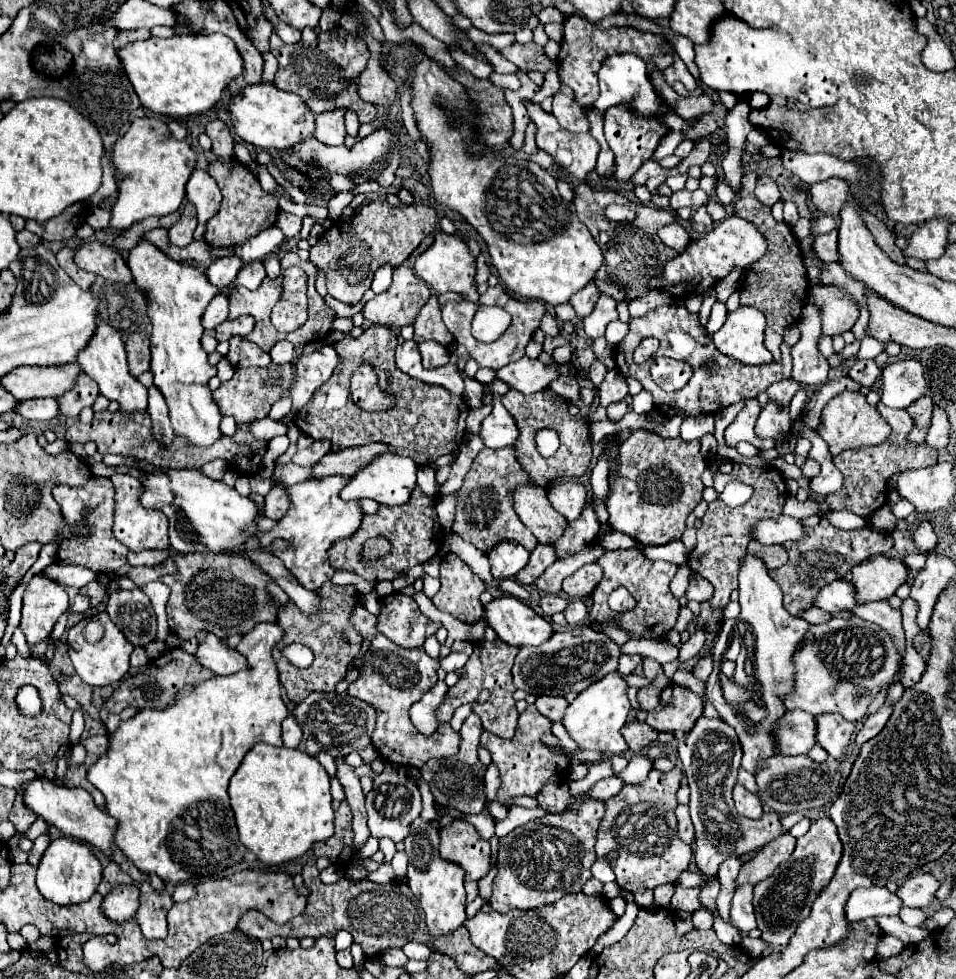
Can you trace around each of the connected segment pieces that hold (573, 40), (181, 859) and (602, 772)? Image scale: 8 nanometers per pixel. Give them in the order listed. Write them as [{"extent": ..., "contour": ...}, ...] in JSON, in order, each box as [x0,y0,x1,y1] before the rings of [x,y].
[{"extent":[557,16,663,108],"contour":[[[571,16],[565,20],[565,34],[563,34],[563,42],[561,42],[561,50],[557,56],[559,62],[559,76],[561,76],[561,84],[569,86],[575,94],[575,102],[583,108],[591,108],[593,100],[597,100],[599,96],[599,86],[597,86],[597,68],[601,66],[601,62],[607,56],[613,54],[623,54],[623,52],[631,52],[637,54],[643,60],[649,60],[649,56],[657,56],[661,54],[661,46],[663,46],[663,38],[651,32],[641,32],[635,28],[609,28],[609,30],[601,30],[597,26],[593,26],[591,22],[581,20],[579,16]]]},{"extent":[87,622,289,884],"contour":[[[261,622],[261,624],[253,626],[247,634],[243,634],[241,642],[237,644],[237,650],[247,658],[247,664],[249,664],[247,670],[241,670],[241,672],[235,672],[235,674],[229,674],[229,676],[213,676],[209,680],[201,680],[197,684],[185,686],[185,688],[181,688],[181,692],[177,692],[173,704],[169,704],[167,708],[161,708],[161,710],[157,710],[157,708],[143,708],[143,710],[139,710],[133,718],[121,722],[119,728],[113,734],[109,734],[109,748],[107,748],[107,752],[87,770],[87,780],[105,796],[107,814],[111,814],[117,820],[117,830],[115,830],[115,836],[113,836],[117,848],[141,872],[155,872],[165,884],[179,884],[179,882],[187,882],[187,880],[189,882],[197,882],[197,880],[209,880],[215,874],[223,872],[225,868],[235,866],[235,864],[239,864],[243,860],[243,854],[247,852],[247,848],[239,842],[239,836],[237,836],[237,826],[235,826],[233,810],[231,810],[229,796],[227,796],[227,784],[229,784],[229,778],[239,768],[239,764],[243,762],[245,754],[255,744],[267,742],[271,746],[283,746],[283,740],[281,740],[281,720],[289,712],[287,712],[287,706],[285,706],[285,702],[281,698],[279,670],[277,670],[277,664],[273,660],[273,648],[281,642],[281,638],[283,638],[283,630],[279,628],[277,622]]]},{"extent":[569,758,613,792],"contour":[[[603,758],[601,762],[595,762],[591,768],[589,768],[589,774],[583,778],[583,780],[577,780],[577,782],[569,782],[569,788],[573,788],[573,792],[583,792],[585,788],[591,788],[595,782],[603,780],[603,778],[609,778],[613,776],[613,768],[611,768],[611,762],[609,758]]]}]

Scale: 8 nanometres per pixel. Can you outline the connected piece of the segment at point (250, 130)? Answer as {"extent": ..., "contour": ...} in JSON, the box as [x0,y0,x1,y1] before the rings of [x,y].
{"extent":[227,84,315,150],"contour":[[[251,84],[249,88],[243,88],[237,96],[231,98],[227,104],[229,118],[233,122],[233,132],[245,142],[253,144],[261,150],[287,150],[293,144],[313,136],[315,128],[315,116],[305,104],[301,104],[301,98],[293,92],[283,92],[275,88],[273,84]]]}

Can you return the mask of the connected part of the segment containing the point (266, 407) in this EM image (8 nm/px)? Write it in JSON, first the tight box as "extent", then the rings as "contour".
{"extent":[213,364,293,424],"contour":[[[269,364],[265,368],[237,368],[235,376],[227,382],[223,382],[215,392],[213,400],[221,408],[221,414],[229,414],[235,418],[237,424],[253,422],[259,418],[265,418],[271,410],[271,406],[283,396],[283,392],[293,382],[293,364]]]}

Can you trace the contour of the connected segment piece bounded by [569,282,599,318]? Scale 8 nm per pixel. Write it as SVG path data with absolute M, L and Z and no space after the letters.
M589 282L585 288L581 288L577 294L573 294L569 298L569 304L575 308L579 318L585 318L593 310L593 304L597 302L597 296L599 296L597 286L593 282Z

